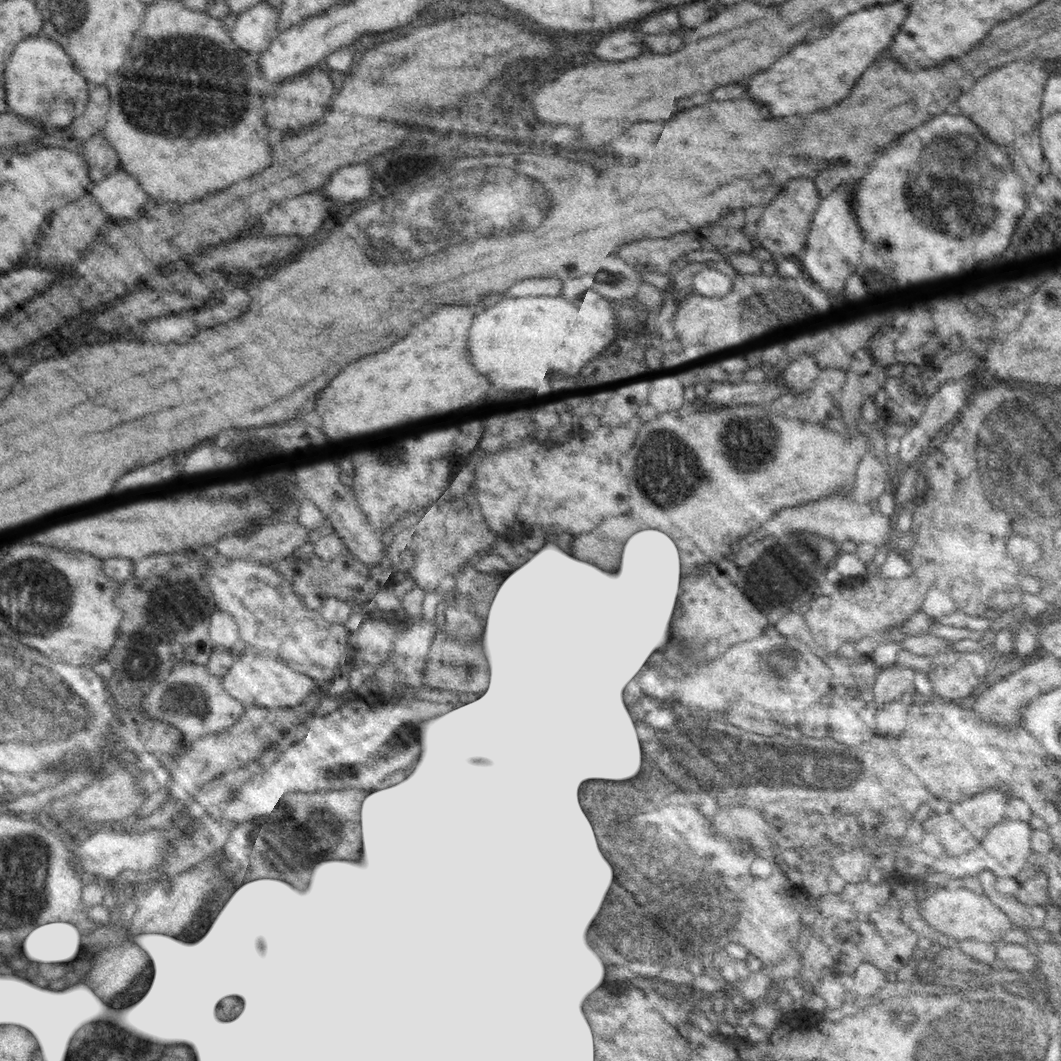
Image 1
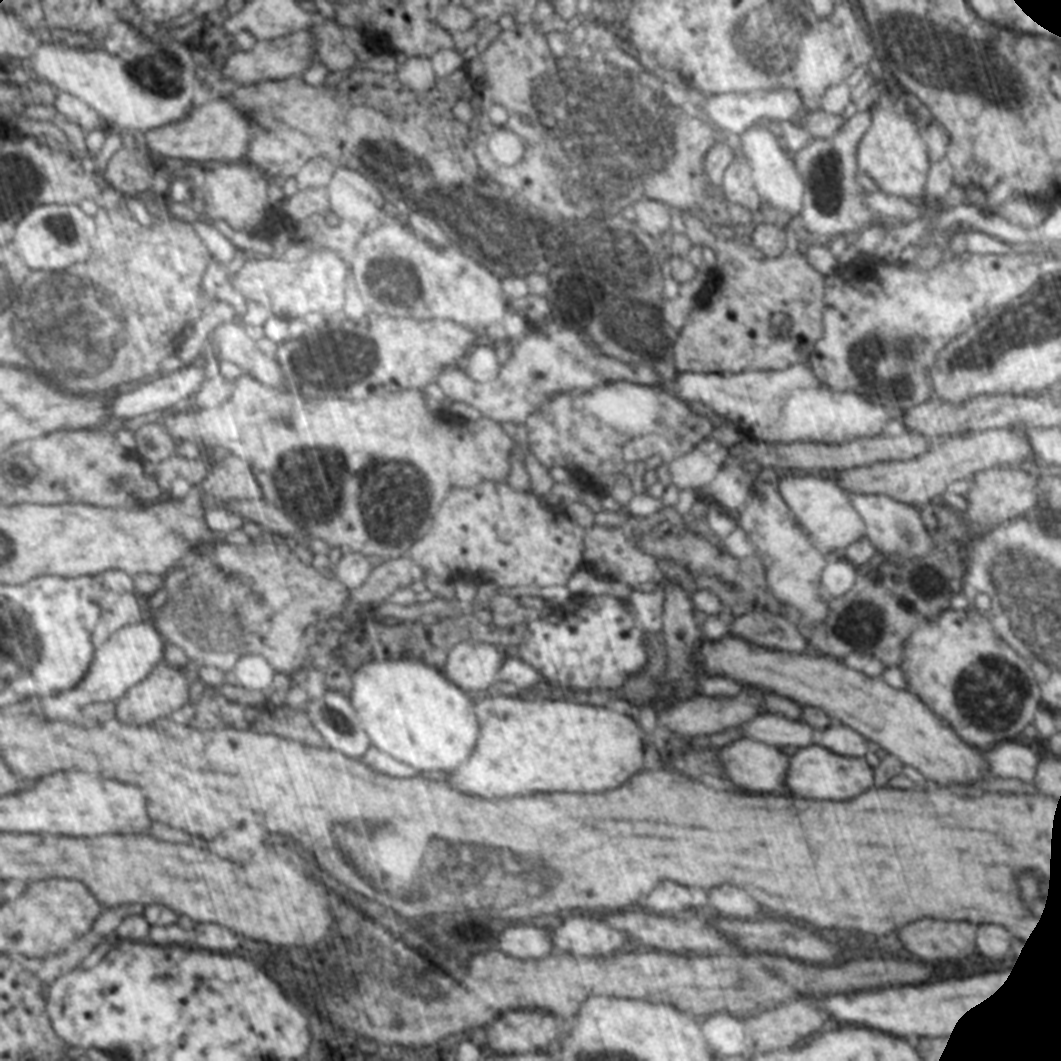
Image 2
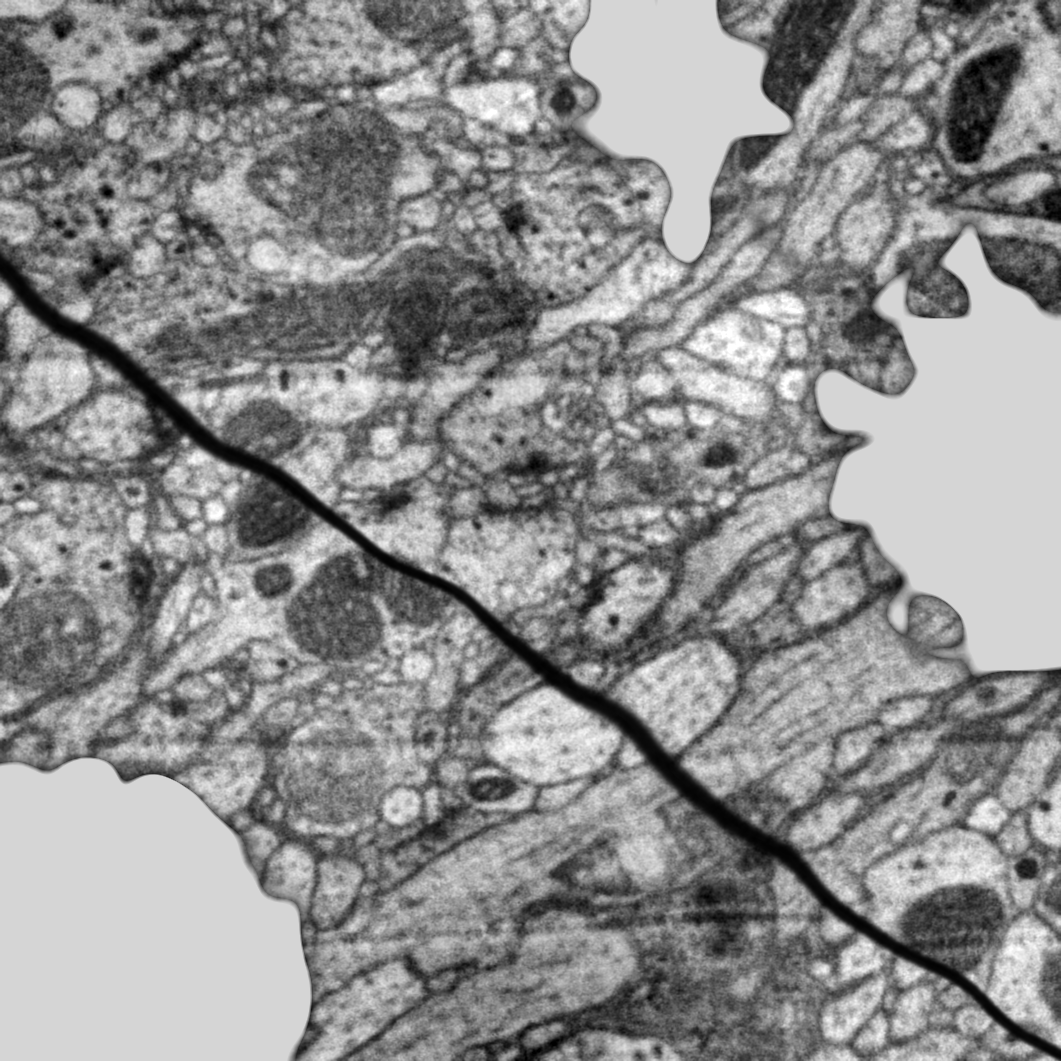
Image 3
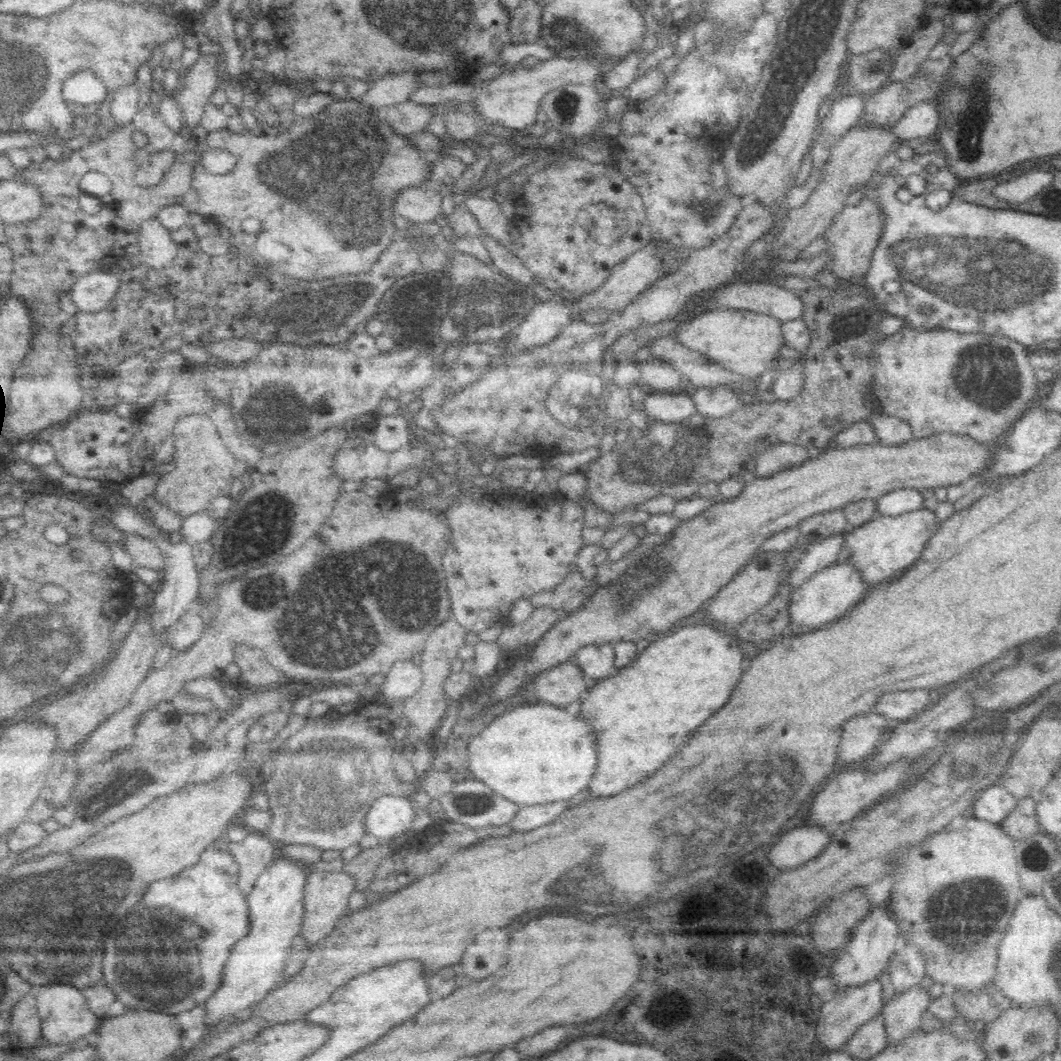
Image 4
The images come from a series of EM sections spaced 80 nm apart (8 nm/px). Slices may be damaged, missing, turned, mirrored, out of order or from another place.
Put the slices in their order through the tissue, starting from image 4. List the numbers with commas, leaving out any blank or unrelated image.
4, 3, 2, 1

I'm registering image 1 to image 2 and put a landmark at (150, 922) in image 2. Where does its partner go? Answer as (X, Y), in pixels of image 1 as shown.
(678, 28)

